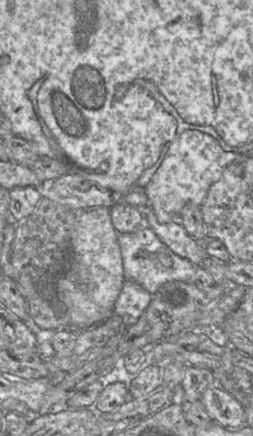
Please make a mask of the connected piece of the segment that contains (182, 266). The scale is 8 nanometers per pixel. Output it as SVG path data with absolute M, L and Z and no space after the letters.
M147 225L130 233L118 233L124 278L131 280L150 294L168 281L193 282L196 266L189 260L180 257L165 245Z

